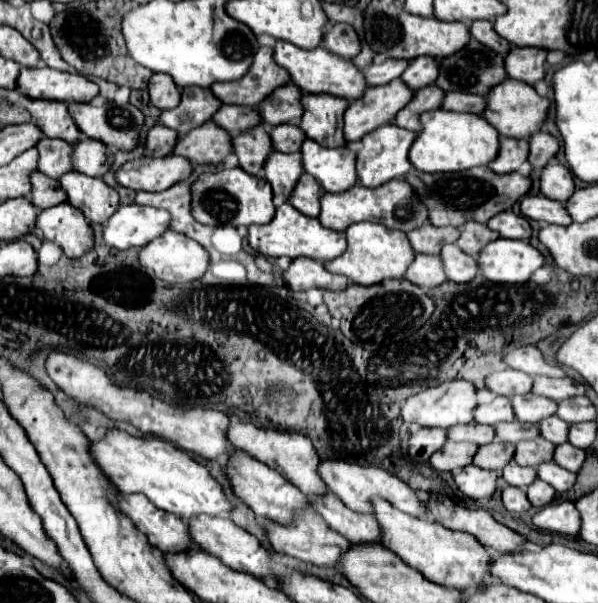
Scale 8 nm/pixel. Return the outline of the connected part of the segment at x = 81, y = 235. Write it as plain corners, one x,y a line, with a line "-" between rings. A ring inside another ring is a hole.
68,202
42,210
36,218
36,228
44,240
58,242
68,258
80,258
94,244
90,222

